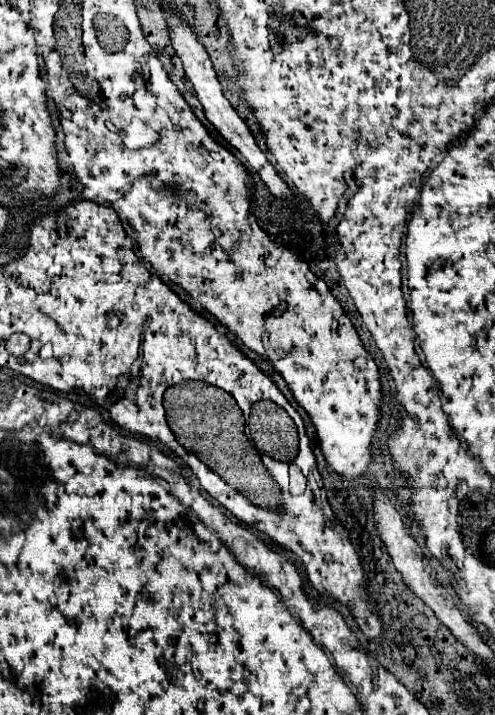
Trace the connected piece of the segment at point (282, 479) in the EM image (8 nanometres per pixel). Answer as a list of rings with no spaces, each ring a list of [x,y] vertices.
[[[262,457],[266,469],[274,475],[274,479],[278,481],[278,485],[282,487],[282,491],[288,491],[288,469],[290,469],[290,463],[280,463],[280,461],[274,461],[272,457]]]

